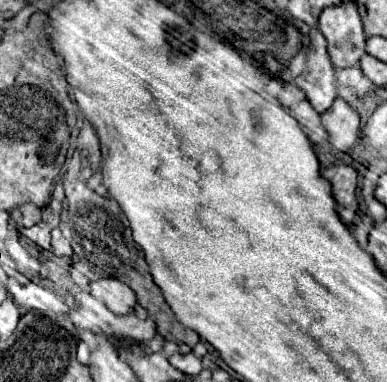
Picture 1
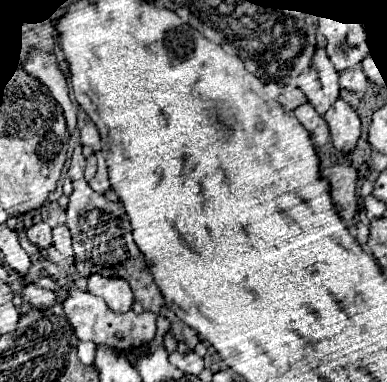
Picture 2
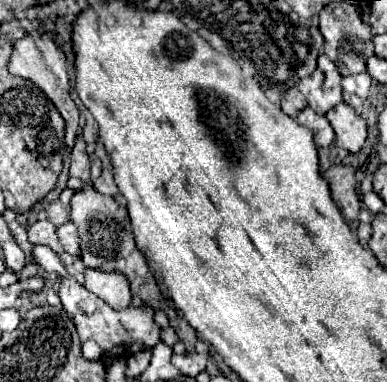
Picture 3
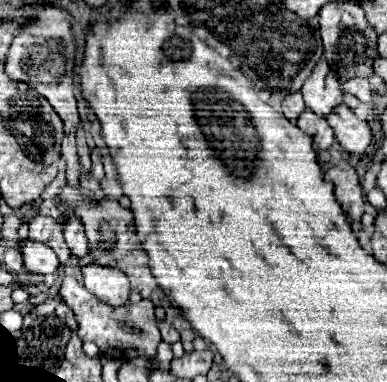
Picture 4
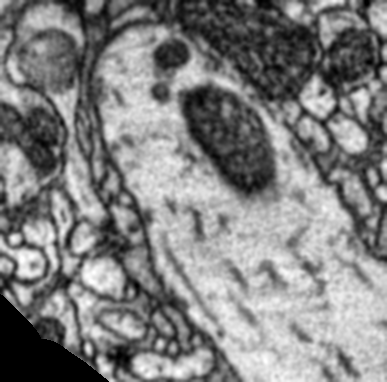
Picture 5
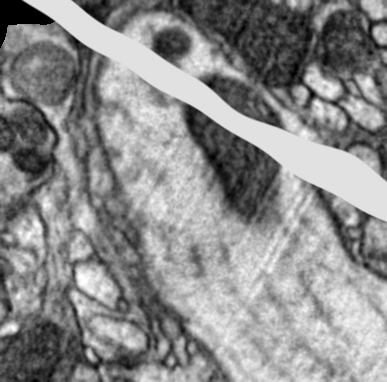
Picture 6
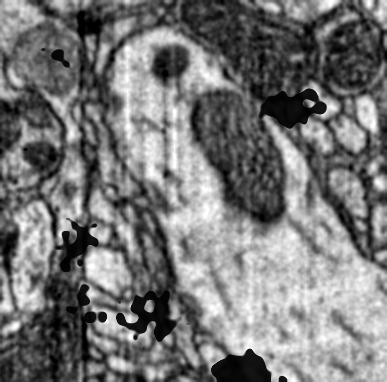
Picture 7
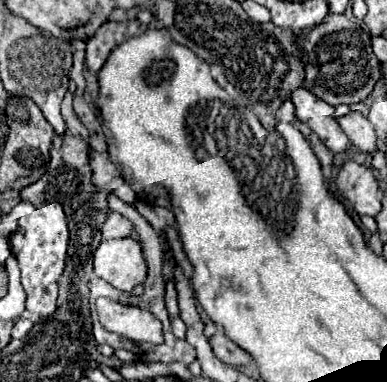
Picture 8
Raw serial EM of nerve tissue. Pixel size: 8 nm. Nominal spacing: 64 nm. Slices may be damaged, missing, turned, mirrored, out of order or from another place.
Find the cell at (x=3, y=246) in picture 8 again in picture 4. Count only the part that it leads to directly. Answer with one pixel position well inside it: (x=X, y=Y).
(x=13, y=261)

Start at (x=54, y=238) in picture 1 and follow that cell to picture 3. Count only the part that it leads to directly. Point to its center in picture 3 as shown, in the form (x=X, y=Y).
(x=68, y=234)

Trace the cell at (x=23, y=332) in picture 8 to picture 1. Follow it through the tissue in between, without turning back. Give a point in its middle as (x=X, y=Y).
(x=7, y=316)

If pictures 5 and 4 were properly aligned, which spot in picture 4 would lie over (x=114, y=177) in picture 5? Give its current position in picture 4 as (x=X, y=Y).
(x=118, y=179)

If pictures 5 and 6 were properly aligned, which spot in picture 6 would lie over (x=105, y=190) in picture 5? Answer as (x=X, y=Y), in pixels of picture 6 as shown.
(x=96, y=203)

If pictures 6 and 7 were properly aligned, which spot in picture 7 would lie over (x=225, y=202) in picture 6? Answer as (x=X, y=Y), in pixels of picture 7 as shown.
(x=227, y=194)

